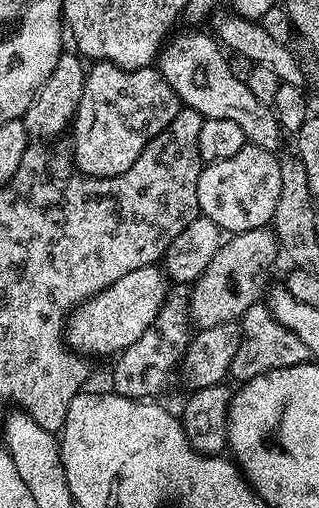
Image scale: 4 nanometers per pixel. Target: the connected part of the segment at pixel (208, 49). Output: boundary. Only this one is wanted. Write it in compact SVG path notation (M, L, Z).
M209 33L177 34L163 45L156 59L156 66L161 70L164 80L168 80L168 84L176 92L179 103L187 110L200 112L203 119L233 120L240 124L249 145L277 151L282 138L284 139L284 132L273 109L260 104L260 100L252 96L252 88L248 88L244 80L236 80L227 51L218 39Z

